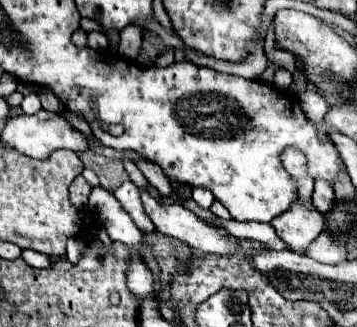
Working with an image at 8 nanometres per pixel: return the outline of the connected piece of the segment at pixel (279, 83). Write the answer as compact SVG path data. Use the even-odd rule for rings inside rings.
M276 69L276 73L274 73L274 85L278 89L288 89L290 83L292 83L292 75L286 69Z

